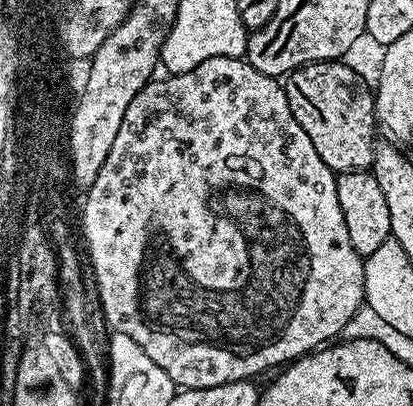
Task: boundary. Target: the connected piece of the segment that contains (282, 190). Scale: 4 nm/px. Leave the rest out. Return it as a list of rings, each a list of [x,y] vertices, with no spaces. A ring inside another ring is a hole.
[[[213,58],[204,60],[197,68],[192,68],[192,72],[183,74],[171,74],[162,76],[157,80],[147,82],[136,96],[132,96],[132,104],[128,104],[128,112],[124,112],[124,120],[120,120],[120,132],[116,132],[116,140],[112,140],[112,152],[108,152],[108,160],[100,168],[94,182],[85,191],[86,203],[82,206],[82,234],[86,237],[85,253],[88,255],[89,269],[94,272],[94,279],[98,285],[98,295],[102,301],[102,314],[106,317],[107,327],[111,331],[132,336],[144,352],[148,352],[151,360],[156,360],[164,372],[174,381],[175,387],[188,389],[214,388],[216,385],[228,384],[229,381],[244,381],[246,379],[257,379],[257,374],[262,374],[265,370],[270,370],[273,366],[281,367],[283,364],[289,364],[295,358],[301,358],[302,355],[311,353],[319,348],[325,347],[331,340],[337,339],[342,333],[342,329],[348,320],[353,318],[354,314],[364,305],[366,293],[364,292],[364,268],[366,263],[363,255],[352,248],[348,240],[348,228],[344,224],[344,212],[340,212],[340,196],[336,196],[336,184],[338,183],[335,171],[320,160],[320,152],[312,145],[312,140],[304,128],[292,116],[292,108],[286,99],[286,91],[283,83],[277,78],[269,78],[264,72],[252,68],[252,64],[242,58]]]

